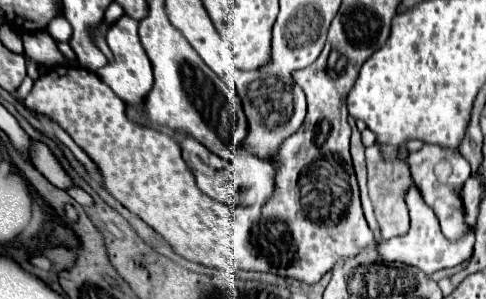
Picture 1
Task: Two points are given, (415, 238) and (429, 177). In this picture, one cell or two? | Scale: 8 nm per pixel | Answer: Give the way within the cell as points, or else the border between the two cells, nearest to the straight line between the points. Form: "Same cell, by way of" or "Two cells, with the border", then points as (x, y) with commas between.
Two cells, with the border (412, 183), (418, 187), (424, 201), (434, 210), (442, 233), (450, 241), (457, 241), (473, 230)

